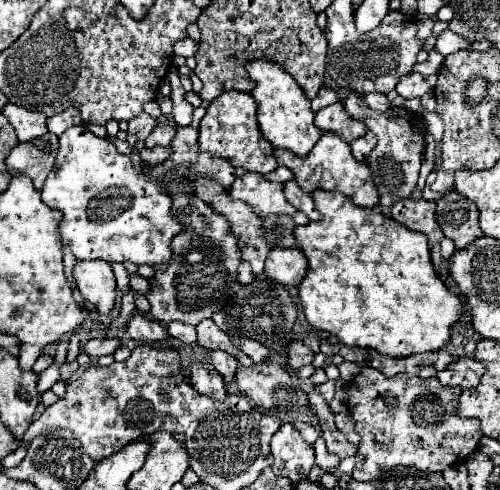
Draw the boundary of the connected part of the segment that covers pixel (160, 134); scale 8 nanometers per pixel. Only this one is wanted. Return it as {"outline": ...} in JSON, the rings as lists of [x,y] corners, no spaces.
{"outline":[[[162,123],[162,125],[156,125],[154,131],[146,137],[146,147],[154,147],[154,145],[164,145],[168,147],[172,143],[176,135],[176,125],[172,123]]]}

